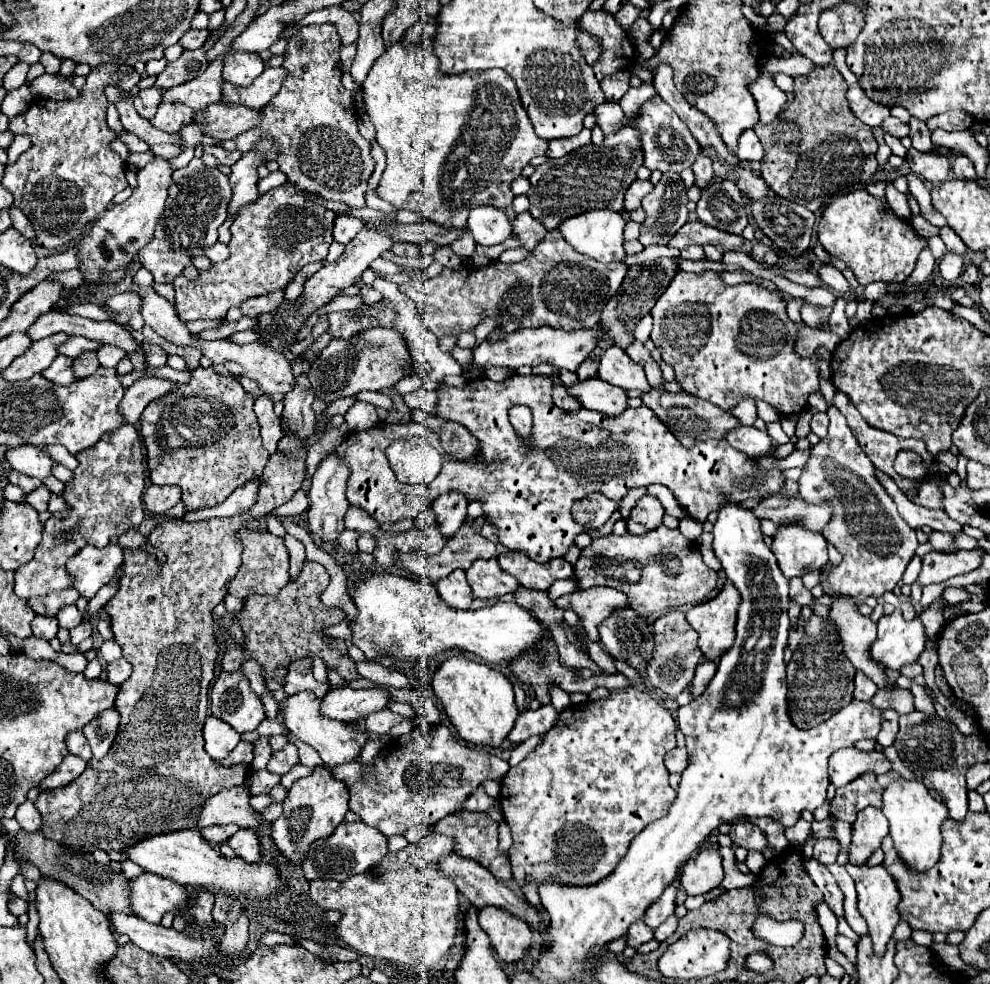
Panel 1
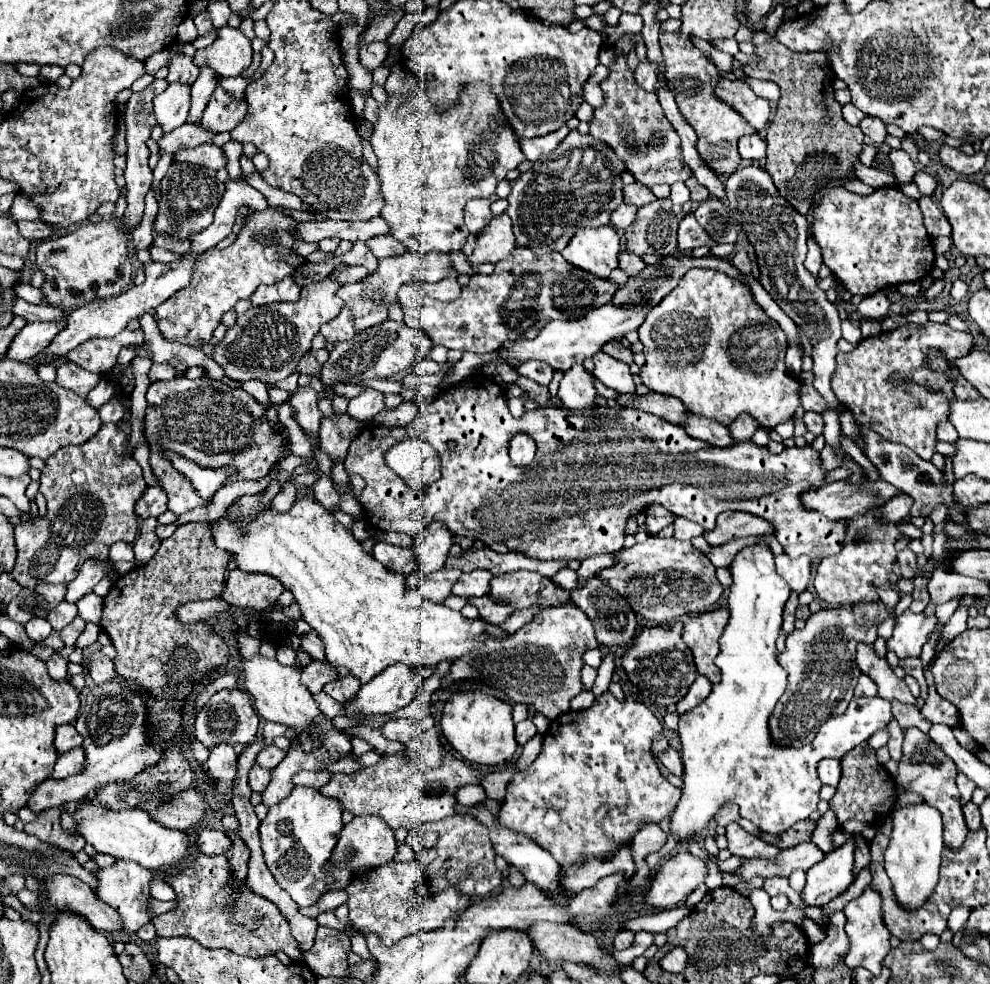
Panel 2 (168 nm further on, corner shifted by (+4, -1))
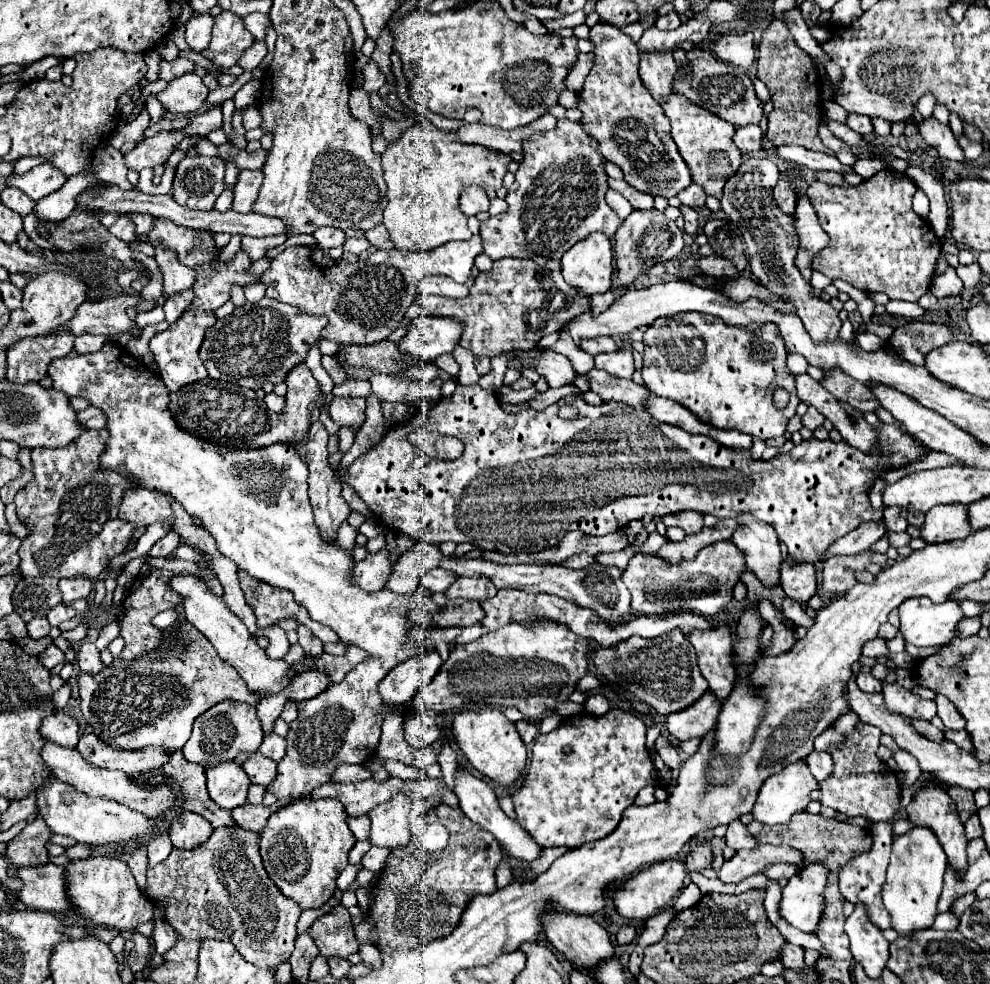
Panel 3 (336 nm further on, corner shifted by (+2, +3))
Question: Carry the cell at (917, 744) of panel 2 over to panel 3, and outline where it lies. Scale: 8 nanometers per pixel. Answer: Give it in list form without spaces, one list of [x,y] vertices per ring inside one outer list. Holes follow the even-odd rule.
[[[929,784],[925,786],[923,790],[919,790],[913,798],[913,802],[905,808],[907,810],[907,816],[909,820],[915,824],[915,826],[925,826],[929,830],[933,830],[933,834],[937,836],[937,840],[941,842],[945,854],[947,854],[947,862],[949,866],[957,872],[957,874],[963,874],[965,868],[967,868],[967,856],[965,856],[965,846],[967,846],[967,838],[965,838],[965,830],[963,830],[963,824],[957,816],[957,810],[955,810],[955,804],[953,800],[947,796],[947,792],[943,788],[939,788],[937,784]]]

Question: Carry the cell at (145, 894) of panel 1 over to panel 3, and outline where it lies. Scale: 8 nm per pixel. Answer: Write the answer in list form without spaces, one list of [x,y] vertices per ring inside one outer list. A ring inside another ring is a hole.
[[[89,856],[83,860],[71,860],[65,866],[65,872],[67,872],[65,892],[69,904],[81,918],[91,920],[93,924],[99,926],[117,928],[119,932],[135,930],[137,924],[153,920],[153,904],[143,896],[131,870],[121,860],[107,856],[101,858]]]

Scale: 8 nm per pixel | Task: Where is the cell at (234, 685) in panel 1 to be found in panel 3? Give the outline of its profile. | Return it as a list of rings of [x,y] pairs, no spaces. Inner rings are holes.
[[[231,700],[217,704],[215,708],[209,708],[195,720],[195,728],[187,744],[183,746],[183,758],[193,764],[201,764],[203,768],[219,766],[227,760],[233,760],[241,752],[257,752],[263,740],[263,730],[261,722],[255,714],[255,706],[251,704],[235,704]]]

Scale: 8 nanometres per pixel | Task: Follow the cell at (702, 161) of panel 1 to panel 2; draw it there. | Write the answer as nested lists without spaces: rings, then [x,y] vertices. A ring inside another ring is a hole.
[[[691,176],[689,180],[685,180],[685,186],[691,190],[691,200],[693,202],[703,202],[703,200],[709,198],[709,190],[705,186],[697,184],[697,178],[695,176]]]

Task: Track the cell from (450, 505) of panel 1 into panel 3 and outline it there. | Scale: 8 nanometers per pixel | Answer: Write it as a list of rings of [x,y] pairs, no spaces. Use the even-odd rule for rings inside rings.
[[[415,542],[411,550],[407,550],[397,564],[385,584],[387,590],[395,594],[411,594],[419,586],[419,576],[431,568],[437,568],[441,562],[441,552],[435,544],[429,542]]]

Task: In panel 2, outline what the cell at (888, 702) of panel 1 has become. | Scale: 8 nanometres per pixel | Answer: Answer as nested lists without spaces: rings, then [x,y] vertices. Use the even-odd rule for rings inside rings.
[[[893,700],[891,704],[893,704],[893,716],[897,718],[897,722],[899,722],[901,728],[915,726],[915,728],[919,728],[923,732],[929,732],[931,722],[923,718],[923,714],[919,712],[917,706],[913,706],[913,704],[901,704],[897,700]]]

